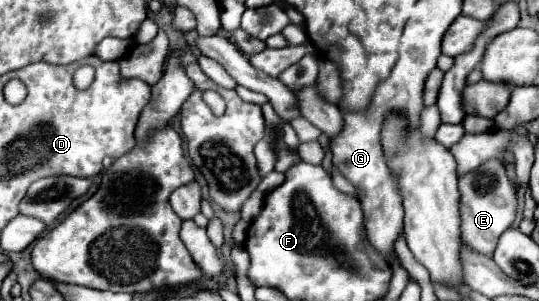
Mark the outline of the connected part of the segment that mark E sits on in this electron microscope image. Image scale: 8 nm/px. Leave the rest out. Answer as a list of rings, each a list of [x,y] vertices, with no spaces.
[[[490,160],[490,164],[486,162],[478,170],[460,176],[458,188],[462,194],[462,240],[472,252],[492,258],[500,234],[508,230],[516,218],[516,190],[498,160]]]

